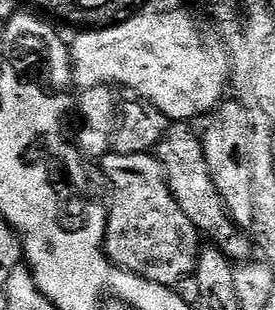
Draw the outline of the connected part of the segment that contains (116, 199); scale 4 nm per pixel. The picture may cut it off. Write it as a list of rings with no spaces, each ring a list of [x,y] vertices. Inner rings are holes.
[[[109,152],[109,155],[107,155],[106,158],[102,160],[101,166],[100,166],[100,169],[103,171],[103,174],[104,174],[103,169],[105,169],[105,174],[107,177],[109,177],[110,184],[113,185],[113,194],[112,194],[112,190],[111,190],[111,205],[109,206],[109,223],[107,224],[107,228],[105,229],[105,253],[108,254],[109,259],[111,259],[113,261],[113,263],[115,263],[117,266],[120,266],[121,269],[123,269],[123,270],[129,270],[130,272],[132,272],[132,274],[138,274],[139,276],[143,276],[144,278],[146,278],[147,280],[151,280],[155,284],[163,284],[164,286],[168,286],[170,288],[176,287],[177,281],[179,281],[180,278],[190,277],[190,275],[192,275],[194,273],[194,271],[196,271],[197,258],[198,258],[198,256],[200,256],[201,251],[203,249],[203,238],[202,238],[202,235],[196,230],[196,228],[193,227],[193,225],[191,224],[191,220],[189,220],[187,218],[187,216],[185,216],[183,214],[183,208],[181,208],[179,206],[172,191],[169,190],[169,181],[168,181],[168,179],[165,178],[165,171],[161,169],[161,162],[152,153],[148,153],[148,154],[118,154],[116,152]]]

